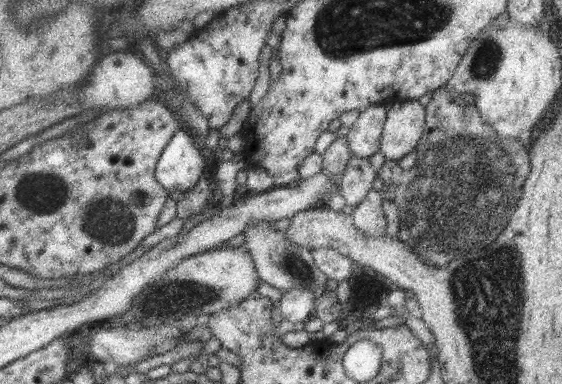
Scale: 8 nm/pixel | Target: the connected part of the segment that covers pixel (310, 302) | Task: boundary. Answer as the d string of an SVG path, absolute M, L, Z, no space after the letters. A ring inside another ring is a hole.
M293 287L283 291L278 301L283 320L289 322L305 323L314 308L314 294L307 287Z

